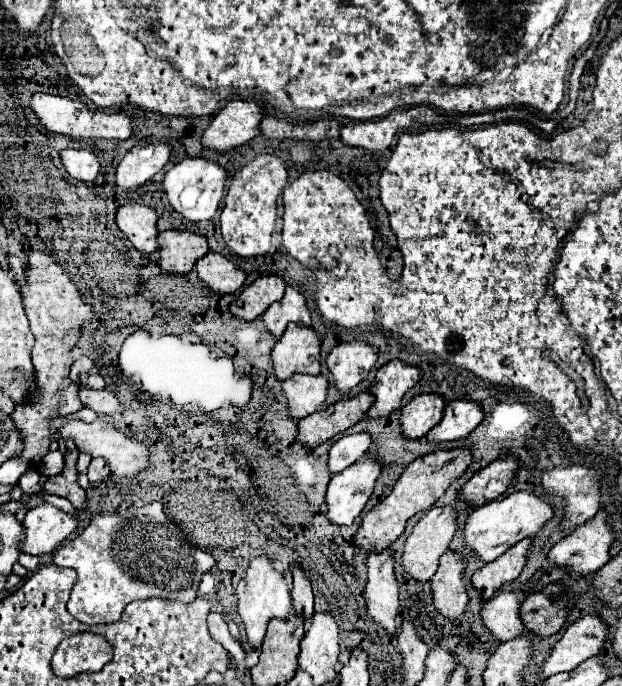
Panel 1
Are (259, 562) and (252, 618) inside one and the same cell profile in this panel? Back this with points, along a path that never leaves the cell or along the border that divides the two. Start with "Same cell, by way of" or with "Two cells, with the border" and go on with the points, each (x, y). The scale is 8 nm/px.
Same cell, by way of (255, 590)

